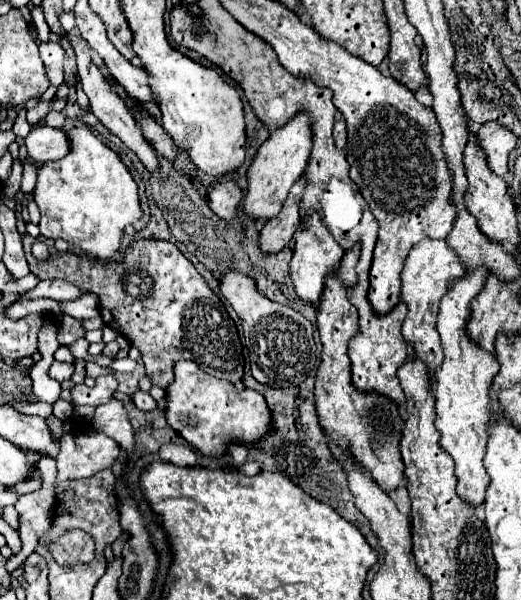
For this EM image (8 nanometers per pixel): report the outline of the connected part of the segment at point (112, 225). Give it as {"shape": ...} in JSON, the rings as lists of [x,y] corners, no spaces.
{"shape":[[[74,127],[66,131],[66,137],[70,137],[70,153],[58,161],[46,161],[38,169],[34,201],[40,209],[40,233],[48,239],[66,239],[68,243],[90,251],[102,261],[112,259],[122,249],[120,237],[124,233],[124,227],[142,217],[138,187],[120,157],[112,149],[108,149],[96,135],[92,135],[88,127]]]}

